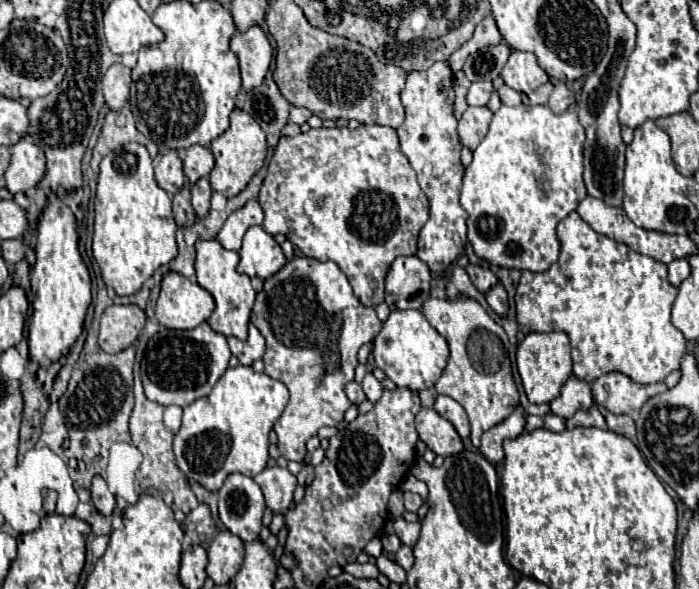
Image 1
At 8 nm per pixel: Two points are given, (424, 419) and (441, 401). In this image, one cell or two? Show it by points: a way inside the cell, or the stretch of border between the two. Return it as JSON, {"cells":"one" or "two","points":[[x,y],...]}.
{"cells":"two","points":[[433,408],[442,418],[446,418],[446,420],[449,420],[454,425],[456,432],[458,432],[464,442]]}

